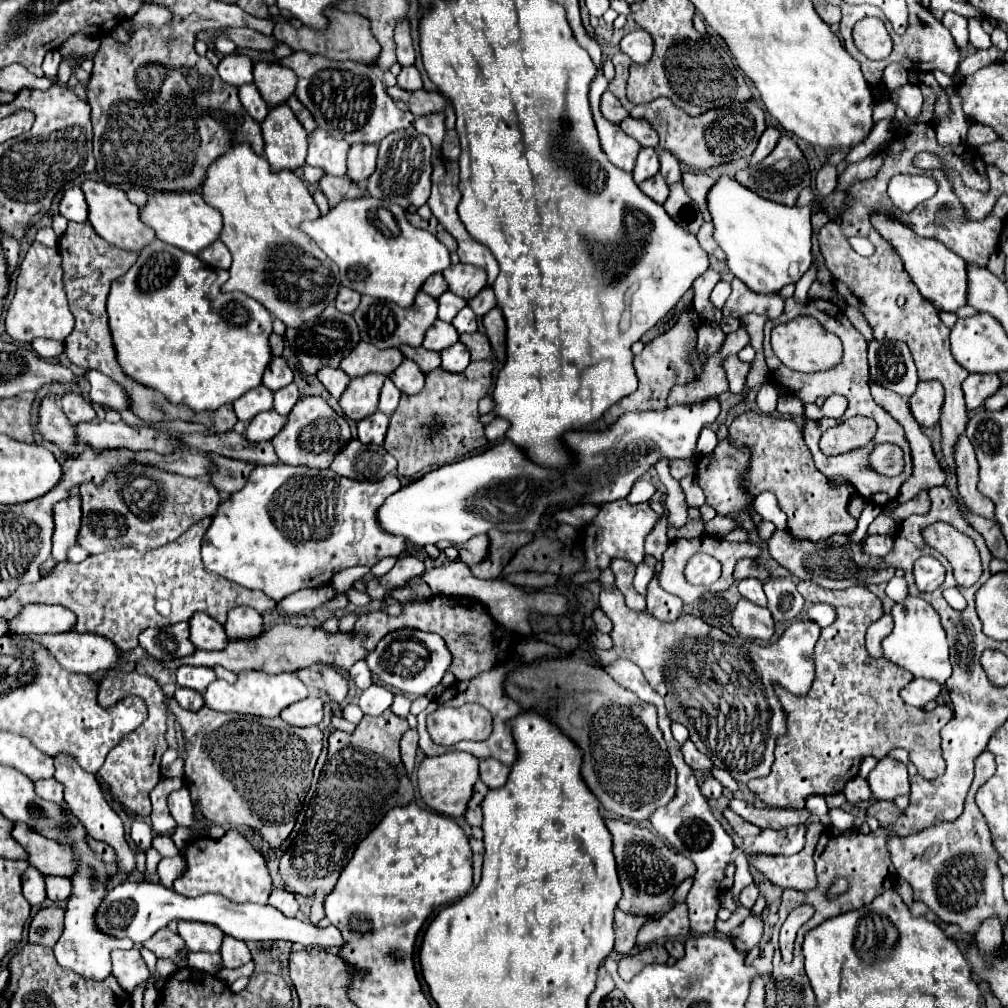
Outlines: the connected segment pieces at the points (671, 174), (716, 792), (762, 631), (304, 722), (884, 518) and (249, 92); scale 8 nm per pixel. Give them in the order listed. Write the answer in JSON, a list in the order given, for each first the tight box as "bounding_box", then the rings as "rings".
[{"bounding_box":[660,151,680,185],"rings":[[[660,151],[660,175],[668,181],[668,185],[674,185],[680,181],[680,163],[676,157],[672,157],[670,151]]]},{"bounding_box":[702,777,722,799],"rings":[[[706,777],[706,781],[702,783],[702,795],[706,797],[706,799],[718,799],[720,795],[722,795],[722,785],[720,785],[720,781],[716,781],[714,777]]]},{"bounding_box":[732,599,774,641],"rings":[[[740,599],[732,613],[732,627],[748,639],[770,641],[774,635],[774,621],[766,607],[758,607],[746,599]]]},{"bounding_box":[280,695,324,727],"rings":[[[310,695],[306,699],[302,699],[300,703],[294,703],[290,707],[286,707],[280,717],[288,723],[288,725],[296,725],[296,727],[310,727],[310,725],[318,725],[324,717],[324,705],[320,701],[318,695]]]},{"bounding_box":[868,513,896,535],"rings":[[[880,513],[880,515],[876,517],[876,521],[872,521],[870,527],[868,527],[868,535],[872,535],[872,533],[880,533],[880,535],[894,535],[894,533],[896,533],[896,521],[894,521],[892,517]]]},{"bounding_box":[238,83,268,123],"rings":[[[248,83],[248,85],[238,87],[238,95],[240,95],[240,103],[242,103],[242,107],[248,111],[248,115],[250,115],[254,121],[262,123],[264,117],[266,117],[266,113],[268,113],[268,105],[266,105],[264,99],[260,97],[256,85],[254,85],[254,83]]]}]

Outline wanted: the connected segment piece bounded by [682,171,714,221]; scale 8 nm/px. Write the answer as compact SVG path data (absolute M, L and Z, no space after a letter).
M684 171L682 173L682 185L684 185L686 193L700 205L702 215L704 215L706 221L710 221L710 215L706 211L706 193L708 193L712 181L714 179L706 173L694 173L694 171Z

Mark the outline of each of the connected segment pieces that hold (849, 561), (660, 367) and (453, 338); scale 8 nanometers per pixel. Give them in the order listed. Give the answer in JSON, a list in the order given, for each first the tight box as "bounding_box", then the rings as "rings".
[{"bounding_box":[768,531,894,589],"rings":[[[774,531],[772,537],[768,539],[768,549],[770,555],[790,569],[792,575],[798,579],[808,579],[814,581],[826,589],[846,589],[852,585],[872,585],[872,583],[888,583],[894,575],[894,567],[886,565],[882,557],[870,557],[862,551],[860,543],[850,543],[846,535],[832,535],[824,541],[806,541],[806,539],[796,539],[788,531]]]},{"bounding_box":[604,307,708,425],"rings":[[[688,307],[680,315],[680,319],[676,321],[676,325],[670,331],[666,331],[664,335],[658,335],[656,339],[646,343],[644,351],[634,357],[634,369],[636,369],[636,375],[638,375],[638,389],[636,389],[636,393],[624,397],[620,403],[616,403],[616,407],[610,407],[604,413],[606,425],[614,425],[616,419],[620,419],[624,413],[630,413],[630,411],[642,413],[642,411],[664,409],[666,407],[666,397],[668,397],[668,393],[670,393],[670,389],[674,385],[686,385],[686,383],[696,379],[690,355],[694,359],[698,359],[698,361],[700,361],[700,357],[704,357],[704,361],[706,361],[708,355],[706,353],[698,353],[698,347],[696,347],[698,329],[694,325],[692,311],[694,311],[694,307]]]},{"bounding_box":[422,319,458,351],"rings":[[[438,319],[432,325],[432,329],[428,329],[422,347],[432,349],[432,351],[442,351],[442,349],[454,345],[456,341],[458,341],[458,331],[452,327],[452,323],[444,323]]]}]

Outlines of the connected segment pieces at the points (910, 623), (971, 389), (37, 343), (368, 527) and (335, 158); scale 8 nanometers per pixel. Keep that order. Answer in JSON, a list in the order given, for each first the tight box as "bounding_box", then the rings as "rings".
[{"bounding_box":[882,595,952,685],"rings":[[[908,595],[904,601],[894,603],[892,617],[894,617],[894,629],[882,641],[884,657],[894,665],[910,671],[914,677],[930,679],[944,685],[952,673],[952,667],[950,667],[950,655],[948,655],[948,639],[940,625],[938,613],[924,599]]]},{"bounding_box":[962,373,1000,411],"rings":[[[980,373],[970,375],[962,385],[966,395],[966,409],[968,411],[978,409],[990,395],[998,391],[998,387],[1000,387],[998,375],[980,375]]]},{"bounding_box":[32,339,64,359],"rings":[[[34,339],[32,343],[32,349],[42,357],[42,359],[52,359],[52,357],[58,357],[64,349],[64,343],[62,341],[54,341],[54,339]]]},{"bounding_box":[202,463,406,601],"rings":[[[284,463],[258,465],[250,473],[246,485],[219,505],[212,525],[202,539],[204,569],[246,589],[260,589],[270,599],[280,601],[304,587],[328,585],[332,575],[346,567],[372,567],[378,559],[400,555],[406,549],[406,541],[402,537],[384,533],[376,523],[376,509],[398,489],[400,481],[394,474],[388,474],[378,483],[360,483],[336,475],[332,469],[292,467]]]},{"bounding_box":[306,129,350,175],"rings":[[[316,129],[310,137],[310,147],[308,147],[308,157],[306,163],[312,167],[320,167],[330,175],[346,175],[346,153],[350,145],[346,141],[334,139],[328,131]]]}]

